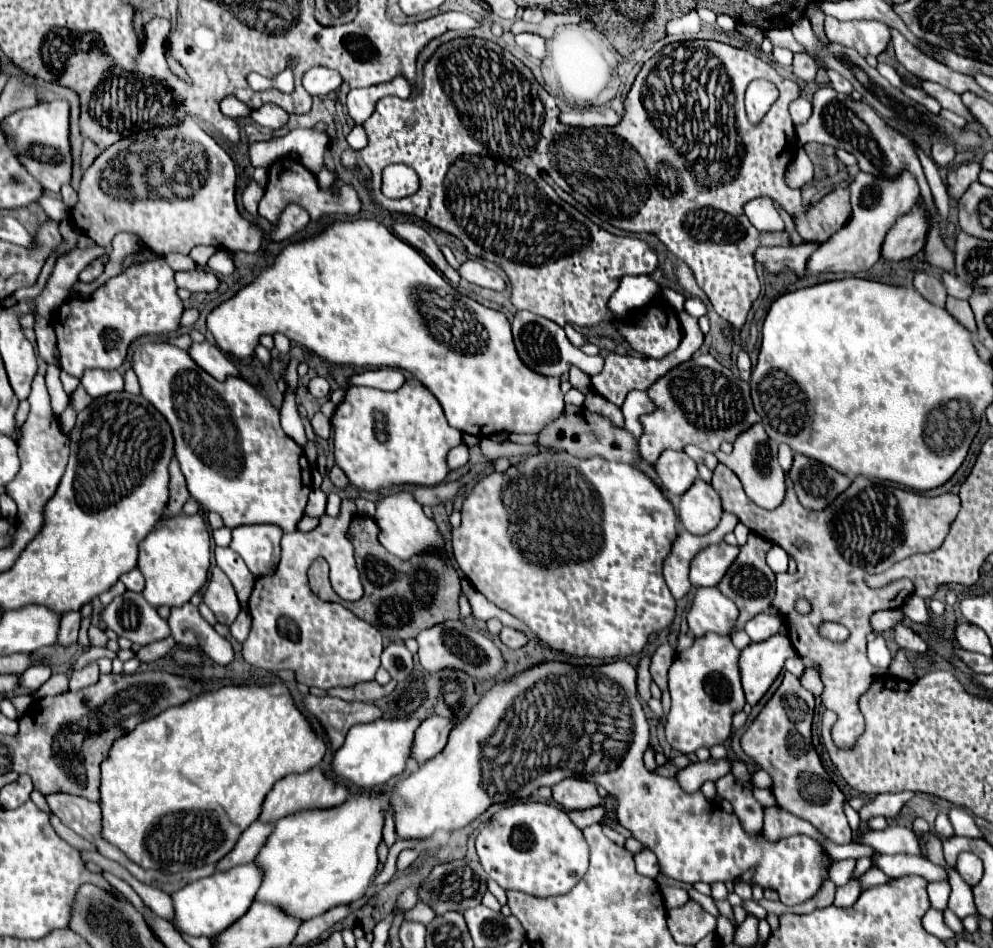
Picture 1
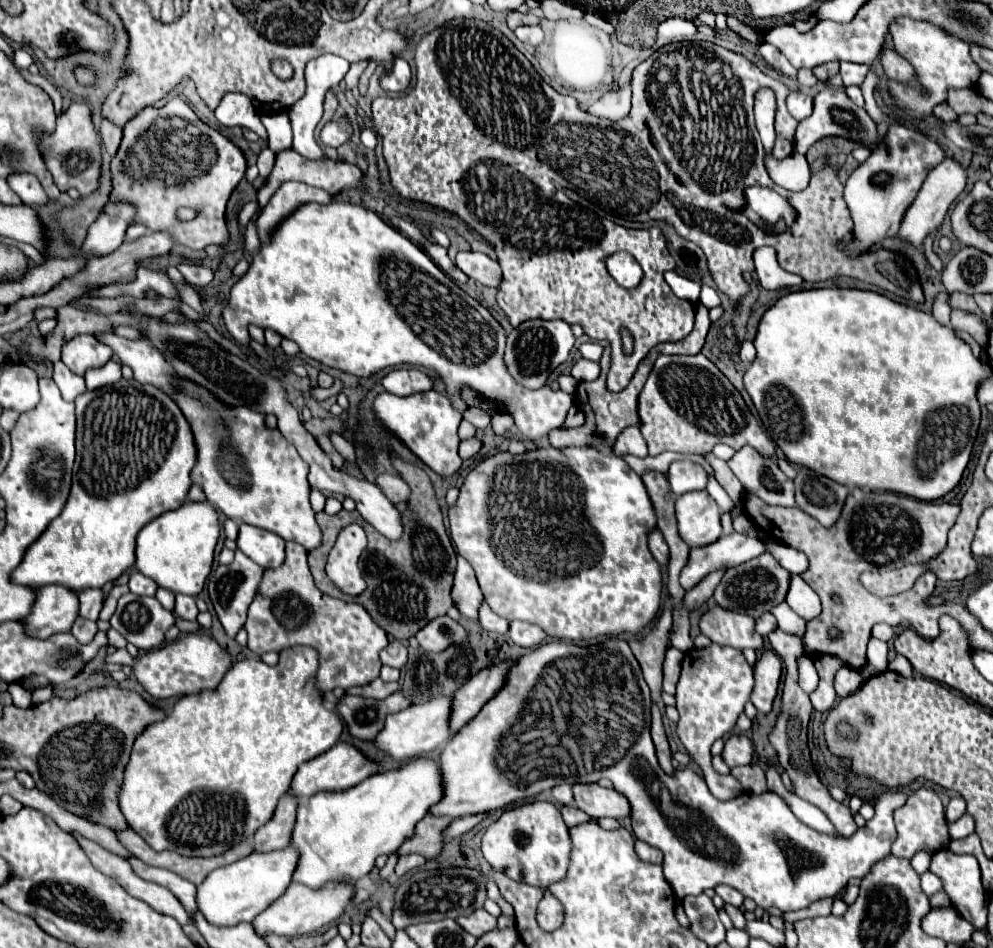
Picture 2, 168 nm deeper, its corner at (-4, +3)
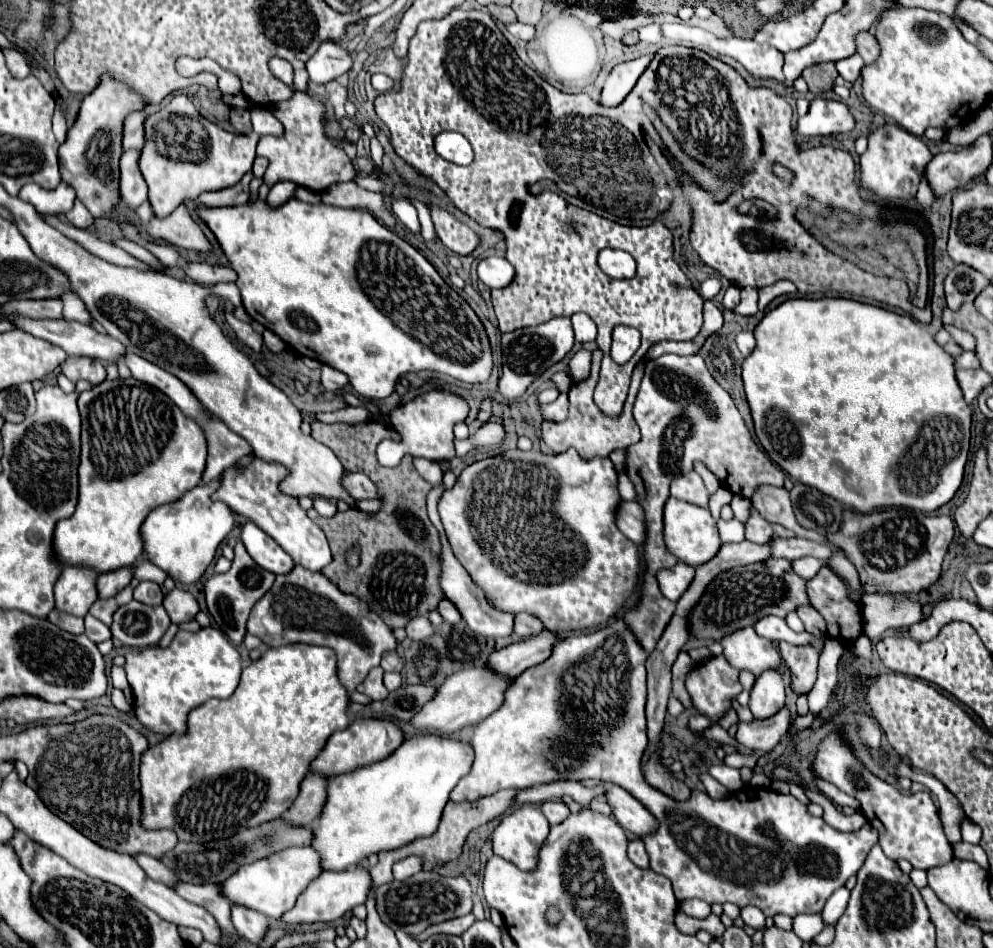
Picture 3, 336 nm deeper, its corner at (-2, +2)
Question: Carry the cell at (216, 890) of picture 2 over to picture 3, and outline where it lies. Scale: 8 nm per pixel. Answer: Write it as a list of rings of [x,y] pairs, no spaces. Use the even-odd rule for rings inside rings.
[[[288,847],[276,855],[268,855],[268,859],[240,867],[220,885],[220,891],[230,905],[242,905],[270,919],[278,919],[294,907],[300,891],[304,891],[316,875],[320,875],[320,857],[316,857],[316,851],[312,851],[312,847]]]

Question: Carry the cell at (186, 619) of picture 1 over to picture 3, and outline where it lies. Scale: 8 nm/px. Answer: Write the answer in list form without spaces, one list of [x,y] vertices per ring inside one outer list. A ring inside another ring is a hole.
[[[172,589],[164,597],[164,607],[172,619],[172,623],[184,623],[196,617],[198,613],[198,601],[182,589]]]

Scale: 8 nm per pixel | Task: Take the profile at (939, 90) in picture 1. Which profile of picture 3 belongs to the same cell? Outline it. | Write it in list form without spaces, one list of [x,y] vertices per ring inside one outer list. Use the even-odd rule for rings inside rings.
[[[862,31],[856,37],[856,45],[858,45],[858,55],[864,59],[866,65],[874,63],[880,57],[880,45],[878,45],[878,41],[876,41],[876,37],[872,33]]]

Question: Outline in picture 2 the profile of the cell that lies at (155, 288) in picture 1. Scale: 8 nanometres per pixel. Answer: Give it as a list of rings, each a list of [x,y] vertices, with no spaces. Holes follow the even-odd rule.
[[[82,334],[62,346],[62,362],[78,376],[88,368],[100,368],[112,358],[112,350],[102,346],[92,334]]]

